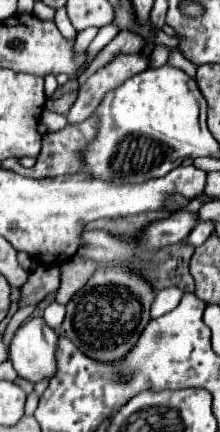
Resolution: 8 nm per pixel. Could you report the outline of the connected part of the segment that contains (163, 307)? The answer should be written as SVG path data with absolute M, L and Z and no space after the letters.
M167 287L155 295L155 301L151 305L151 317L161 317L163 313L169 313L183 297L183 291L179 287Z

